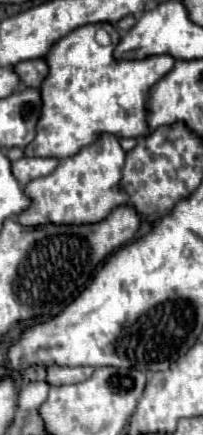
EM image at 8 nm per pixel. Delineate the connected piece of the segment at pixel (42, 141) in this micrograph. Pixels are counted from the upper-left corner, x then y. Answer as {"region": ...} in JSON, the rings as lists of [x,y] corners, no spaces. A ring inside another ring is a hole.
{"region":[[[112,24],[102,26],[110,38],[112,44],[100,46],[94,38],[98,26],[80,26],[60,38],[56,44],[52,44],[52,50],[44,54],[46,66],[48,66],[48,76],[44,78],[40,86],[40,96],[42,96],[42,110],[40,110],[40,120],[36,126],[36,138],[32,144],[24,148],[24,156],[36,156],[36,158],[68,158],[72,154],[78,154],[84,146],[92,144],[102,132],[114,134],[116,138],[138,138],[144,136],[148,126],[146,126],[146,96],[148,90],[154,82],[158,82],[170,68],[174,66],[174,58],[164,54],[164,56],[148,56],[142,60],[114,60],[112,52],[120,40],[120,34]]]}

